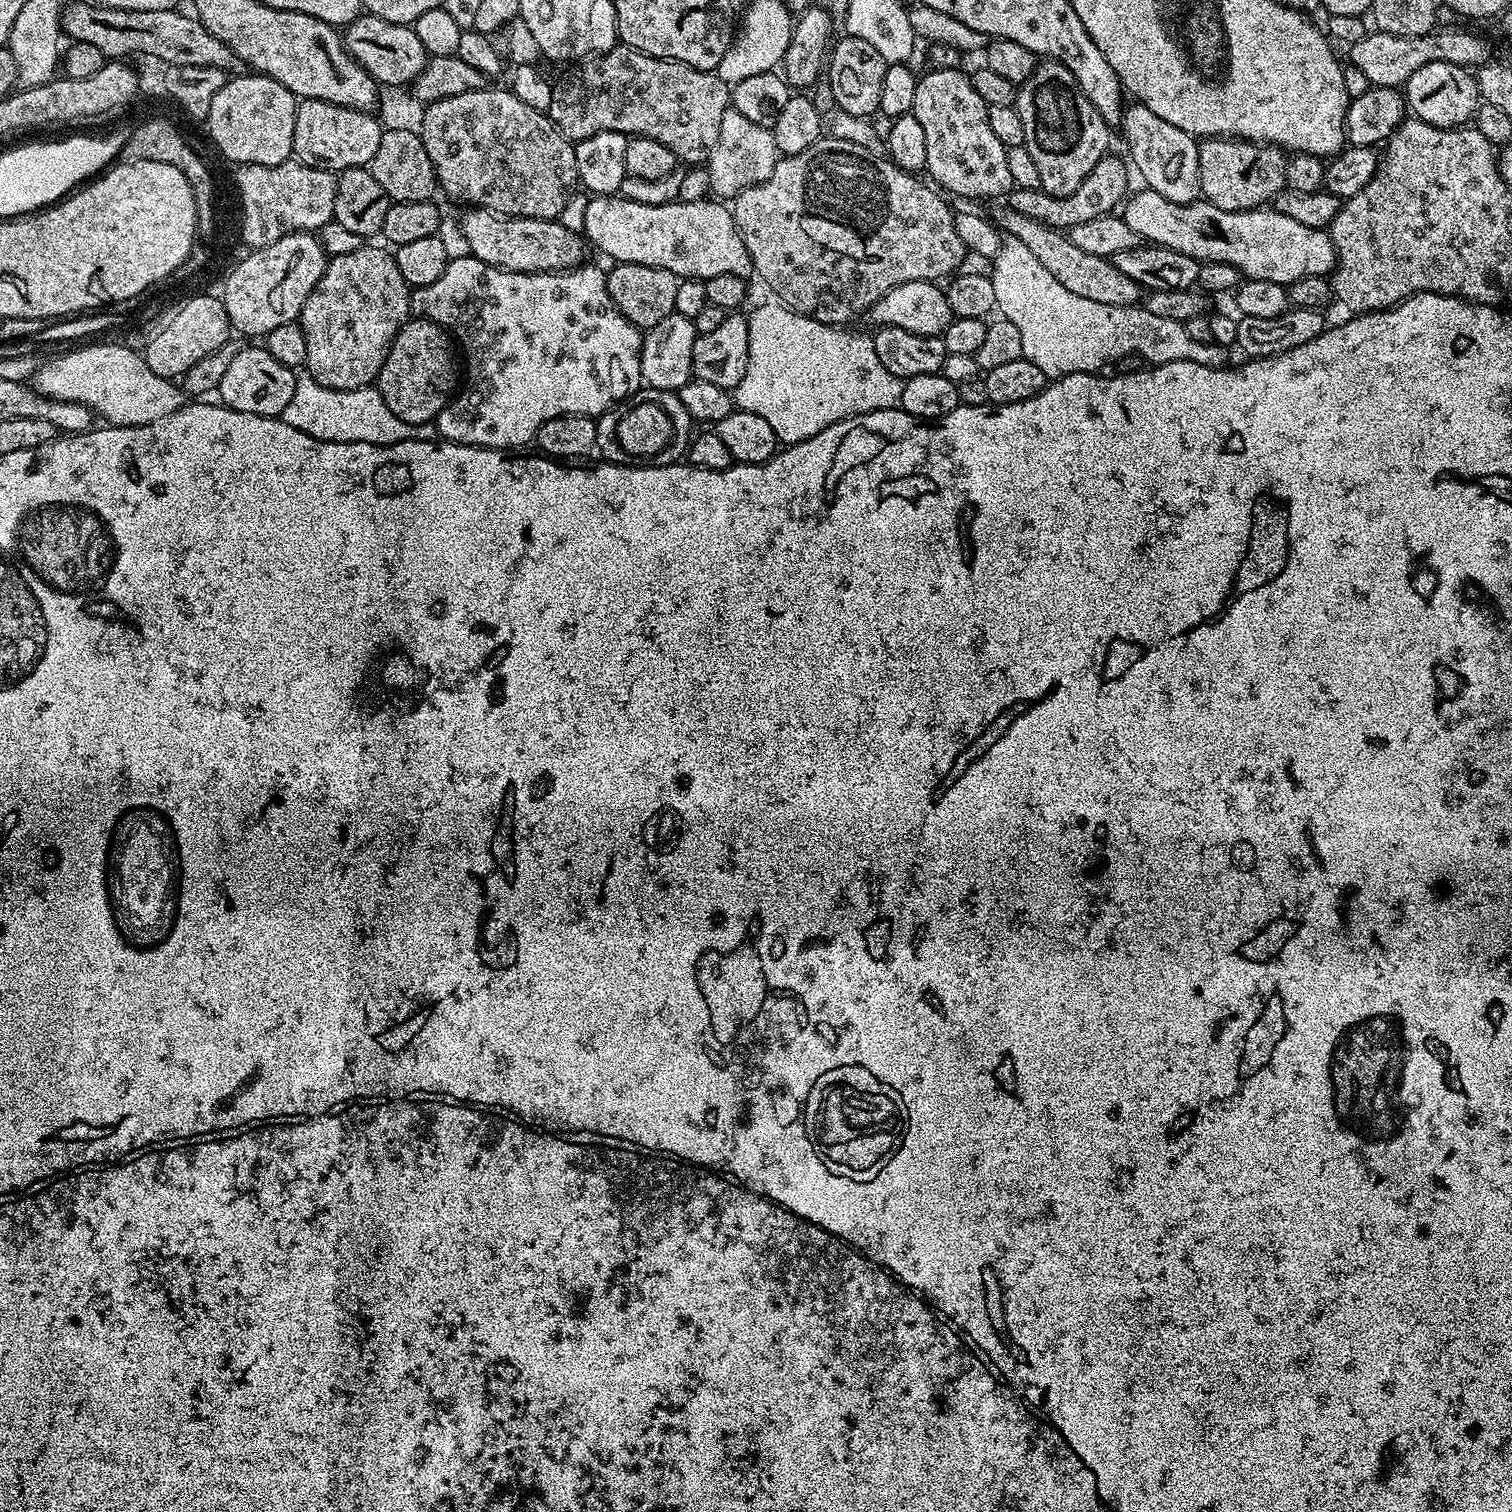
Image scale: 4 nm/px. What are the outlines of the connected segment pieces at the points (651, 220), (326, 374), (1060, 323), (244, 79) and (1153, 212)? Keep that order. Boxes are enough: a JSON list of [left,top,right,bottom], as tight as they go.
[[582,194,753,282],[298,248,413,390],[992,239,1229,378],[206,74,297,166],[1122,190,1336,286]]

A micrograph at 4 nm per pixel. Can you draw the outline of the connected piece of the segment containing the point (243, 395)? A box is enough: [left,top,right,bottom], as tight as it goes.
[218,346,297,417]

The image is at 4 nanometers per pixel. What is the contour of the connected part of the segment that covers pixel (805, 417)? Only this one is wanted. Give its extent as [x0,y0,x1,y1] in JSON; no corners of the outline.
[734,302,904,445]

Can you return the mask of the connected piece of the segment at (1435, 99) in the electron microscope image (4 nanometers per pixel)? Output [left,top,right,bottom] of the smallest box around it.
[1402,62,1482,128]

